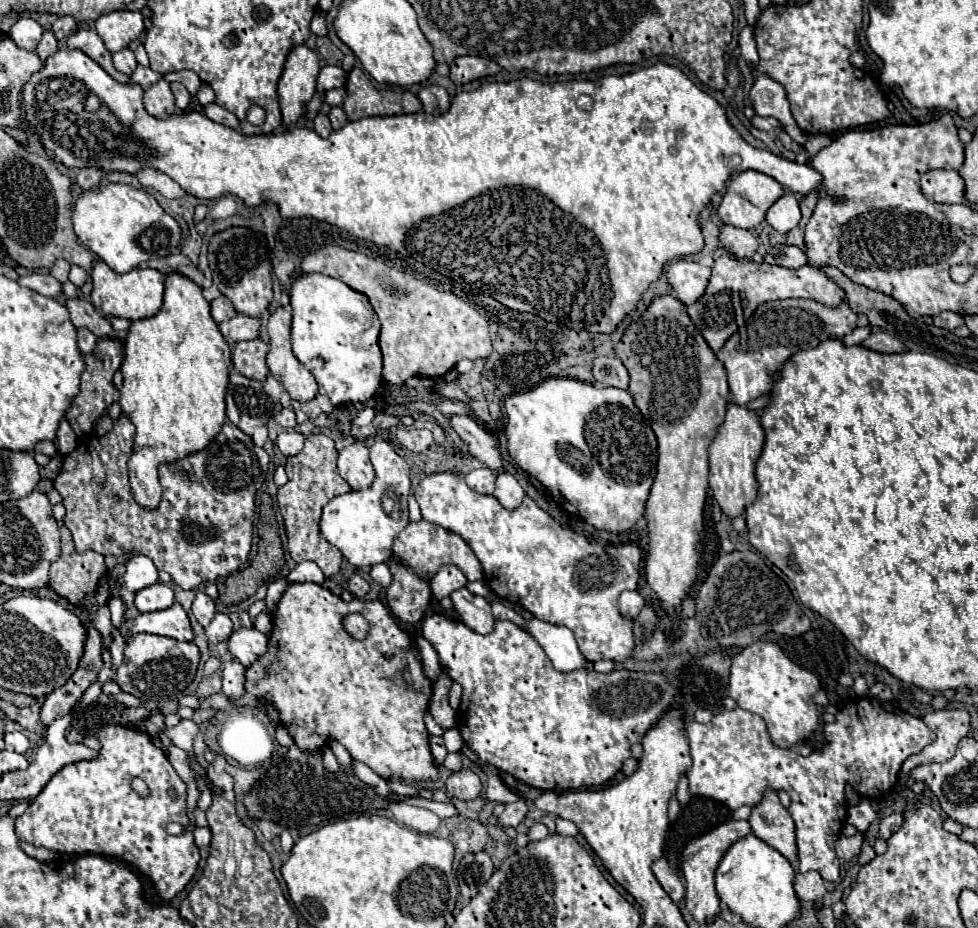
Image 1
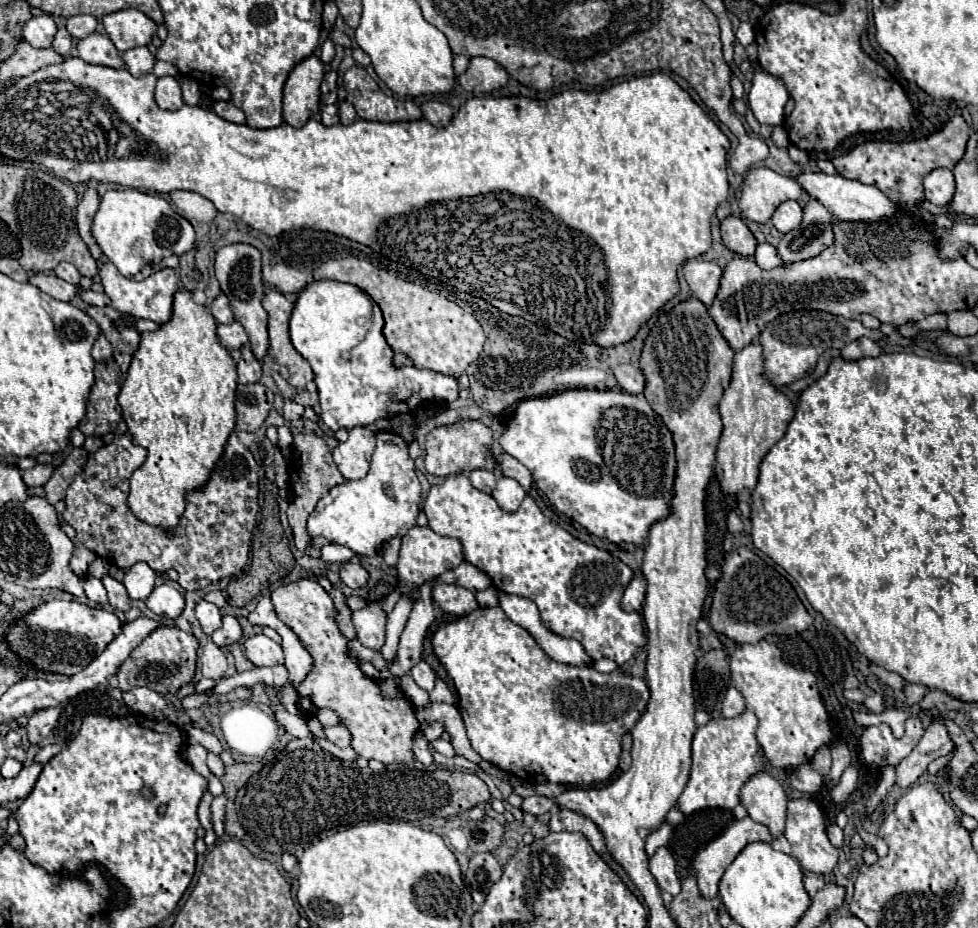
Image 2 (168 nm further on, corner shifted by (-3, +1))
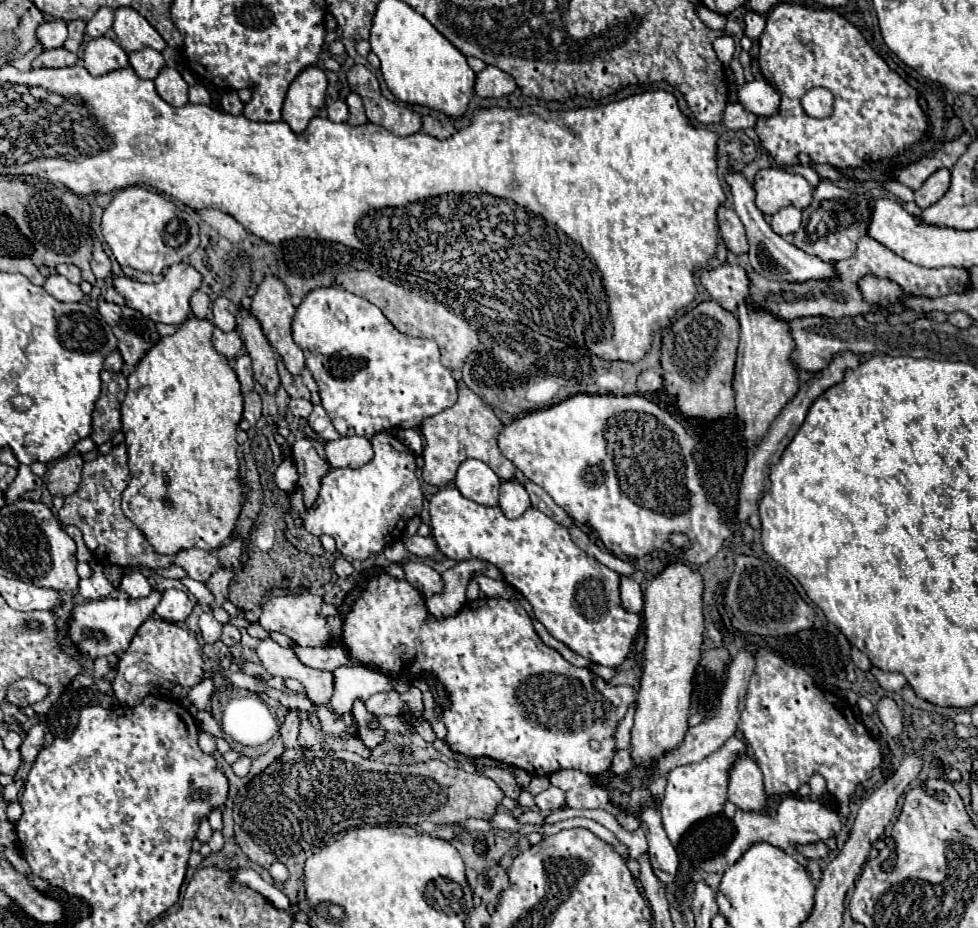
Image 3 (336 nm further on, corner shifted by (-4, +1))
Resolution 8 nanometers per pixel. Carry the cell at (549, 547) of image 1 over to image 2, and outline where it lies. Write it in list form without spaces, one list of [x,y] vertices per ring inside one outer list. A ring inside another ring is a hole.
[[[450,475],[444,483],[434,485],[424,501],[424,513],[428,517],[428,527],[444,537],[458,539],[464,547],[464,559],[474,567],[482,569],[498,591],[514,593],[532,599],[538,609],[544,625],[560,635],[570,637],[582,643],[584,651],[592,659],[614,659],[618,665],[624,665],[634,657],[638,649],[646,645],[644,637],[644,621],[640,613],[626,613],[620,607],[622,593],[630,579],[634,577],[632,569],[624,565],[620,559],[612,557],[608,551],[602,551],[594,545],[586,545],[580,539],[572,537],[568,531],[552,523],[536,505],[536,501],[526,495],[520,509],[516,513],[506,513],[498,507],[492,495],[486,495],[472,487],[466,475]]]

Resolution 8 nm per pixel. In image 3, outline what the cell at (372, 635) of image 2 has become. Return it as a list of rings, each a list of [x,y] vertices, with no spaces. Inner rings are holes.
[[[391,575],[373,577],[369,581],[367,589],[361,593],[361,597],[355,601],[355,605],[351,607],[351,611],[345,617],[343,645],[365,667],[377,669],[385,675],[393,675],[393,677],[399,677],[399,679],[413,679],[415,675],[421,675],[421,673],[435,673],[439,677],[439,681],[445,685],[445,689],[451,697],[451,709],[443,711],[443,723],[447,727],[447,745],[449,745],[449,749],[453,753],[461,753],[465,757],[491,757],[491,759],[503,761],[511,767],[519,767],[519,769],[527,771],[531,777],[549,777],[551,773],[557,773],[561,769],[577,769],[577,771],[581,771],[585,775],[593,775],[593,777],[609,771],[611,759],[615,755],[615,727],[619,727],[619,719],[623,719],[623,715],[627,713],[627,707],[631,703],[635,703],[635,697],[637,697],[637,691],[633,687],[611,685],[605,679],[601,679],[599,675],[595,675],[591,669],[579,669],[579,667],[571,665],[569,661],[565,661],[555,649],[543,645],[543,641],[539,639],[539,635],[535,633],[535,629],[531,625],[531,619],[529,619],[527,611],[523,609],[523,605],[517,599],[505,601],[505,599],[485,597],[485,599],[465,603],[465,607],[453,617],[435,619],[425,611],[423,595],[417,589],[413,589],[407,581],[397,581]]]

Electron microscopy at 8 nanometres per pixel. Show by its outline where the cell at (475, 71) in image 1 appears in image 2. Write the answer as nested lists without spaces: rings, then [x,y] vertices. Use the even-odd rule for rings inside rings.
[[[472,57],[468,71],[458,77],[458,83],[474,95],[492,93],[508,83],[508,73],[502,65],[498,65],[492,59]]]

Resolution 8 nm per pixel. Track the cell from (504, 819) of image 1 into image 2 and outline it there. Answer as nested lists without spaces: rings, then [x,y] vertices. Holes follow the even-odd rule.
[[[528,797],[528,799],[524,799],[524,803],[522,803],[520,809],[528,811],[528,813],[532,813],[532,815],[544,815],[544,813],[548,813],[554,805],[556,805],[556,803],[554,803],[554,799],[550,799],[550,797]]]

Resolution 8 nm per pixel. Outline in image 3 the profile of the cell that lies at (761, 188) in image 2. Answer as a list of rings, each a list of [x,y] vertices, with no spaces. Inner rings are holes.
[[[761,169],[753,181],[755,205],[763,215],[775,215],[779,209],[793,205],[805,209],[811,203],[813,187],[801,177],[777,169]]]

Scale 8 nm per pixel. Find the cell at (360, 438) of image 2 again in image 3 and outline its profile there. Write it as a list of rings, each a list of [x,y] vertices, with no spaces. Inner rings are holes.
[[[341,437],[339,441],[329,441],[325,445],[327,461],[333,469],[343,467],[363,467],[373,459],[373,447],[367,437]]]

